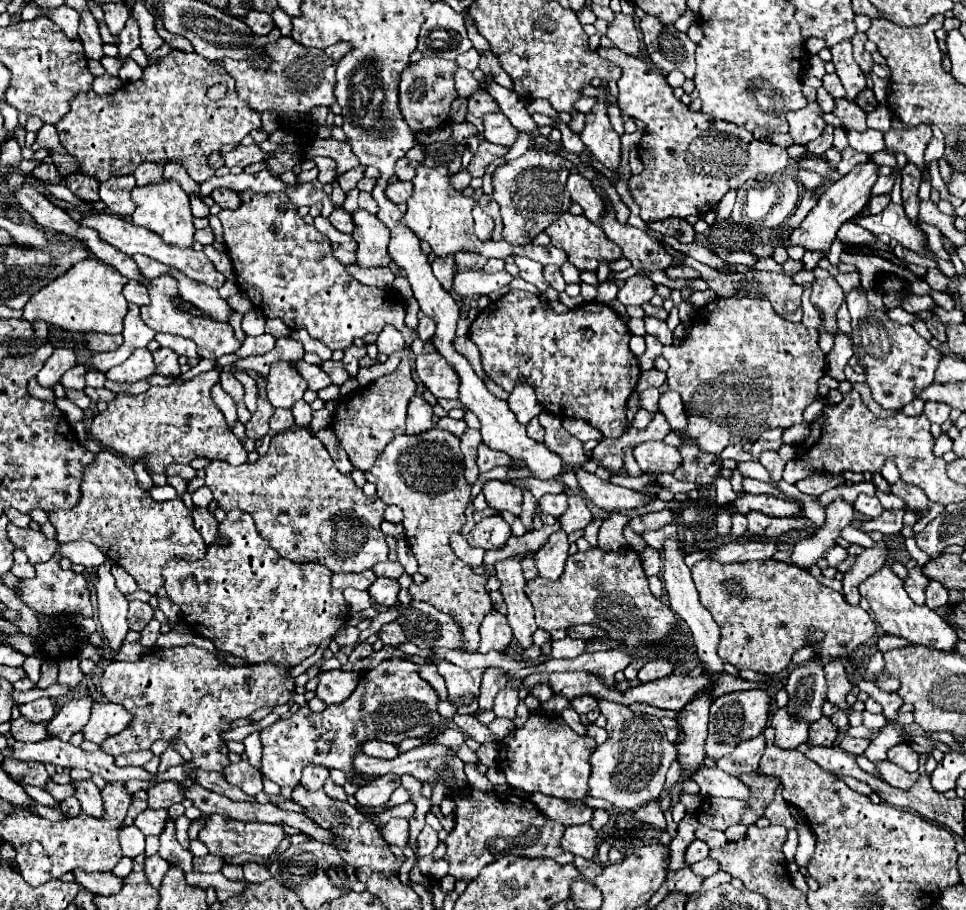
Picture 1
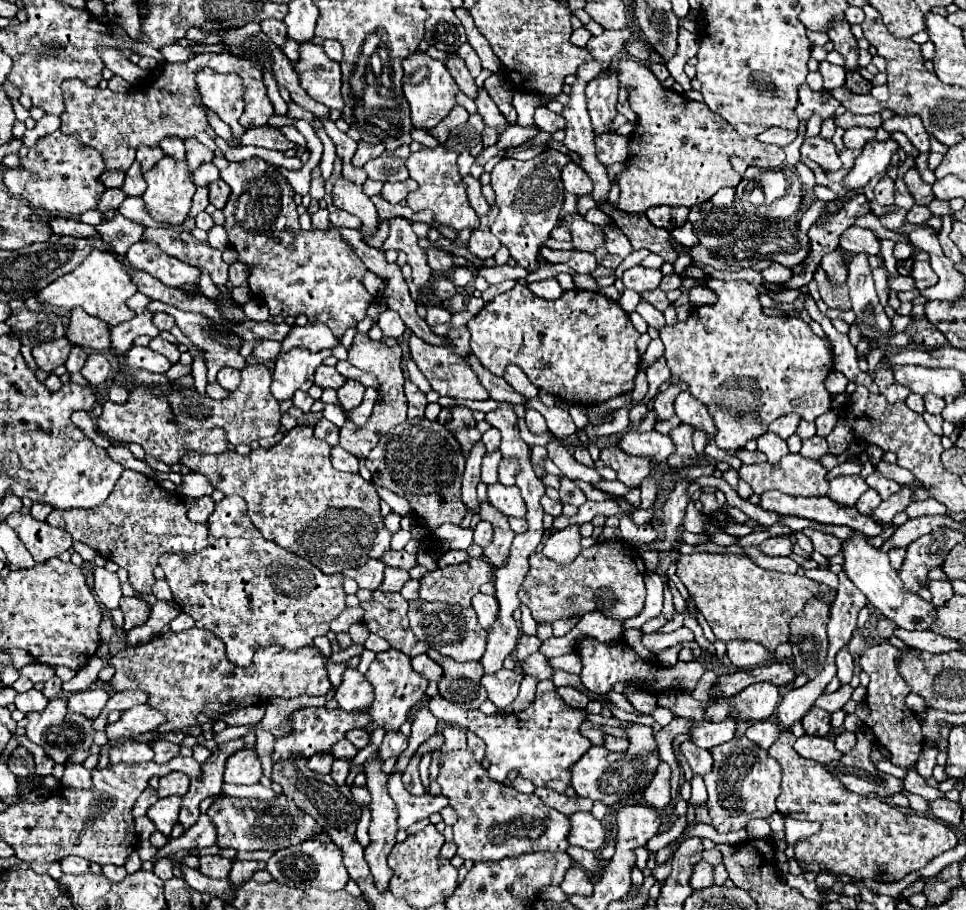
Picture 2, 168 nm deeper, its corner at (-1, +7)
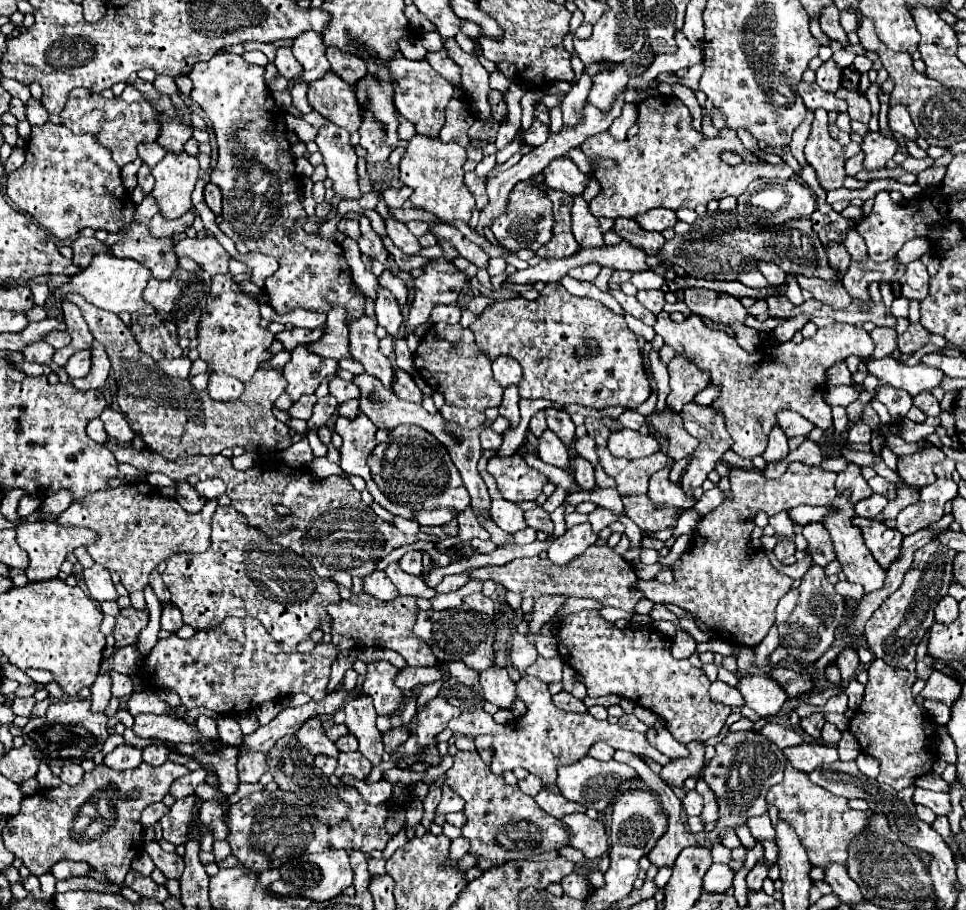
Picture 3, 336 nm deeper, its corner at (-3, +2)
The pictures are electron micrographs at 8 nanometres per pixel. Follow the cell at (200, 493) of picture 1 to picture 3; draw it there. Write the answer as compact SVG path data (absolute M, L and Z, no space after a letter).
M209 479L209 481L199 481L195 485L195 491L205 499L217 499L219 495L225 493L225 485L219 479Z

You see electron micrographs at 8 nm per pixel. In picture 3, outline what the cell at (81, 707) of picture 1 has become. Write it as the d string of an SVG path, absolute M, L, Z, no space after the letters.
M101 675L95 679L93 687L91 687L91 711L93 713L103 713L109 705L109 699L111 699L111 679L109 675Z

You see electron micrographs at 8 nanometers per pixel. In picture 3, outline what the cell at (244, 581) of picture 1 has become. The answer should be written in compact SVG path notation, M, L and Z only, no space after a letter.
M231 505L217 507L211 527L213 533L209 551L201 555L189 555L185 559L181 555L175 555L165 561L167 567L161 573L167 589L171 591L171 603L183 613L183 621L187 625L199 631L221 625L225 617L255 617L265 625L269 635L285 653L295 653L297 645L309 639L311 633L321 627L321 623L331 623L327 605L333 605L341 599L335 581L319 579L315 569L311 569L311 565L303 557L299 557L291 549L283 549L277 543L271 543L259 529L247 525L247 519Z

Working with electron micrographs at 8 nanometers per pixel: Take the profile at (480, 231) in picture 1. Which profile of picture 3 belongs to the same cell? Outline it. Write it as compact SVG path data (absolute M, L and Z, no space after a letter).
M475 171L465 173L465 185L471 191L471 195L477 201L477 211L483 211L483 207L487 205L487 193L485 193L485 179L477 177Z

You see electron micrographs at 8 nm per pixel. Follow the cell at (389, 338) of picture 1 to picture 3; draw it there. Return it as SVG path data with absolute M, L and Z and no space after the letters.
M379 289L379 297L375 301L375 313L377 313L377 323L385 327L389 335L397 337L403 323L403 315L395 297L387 289Z

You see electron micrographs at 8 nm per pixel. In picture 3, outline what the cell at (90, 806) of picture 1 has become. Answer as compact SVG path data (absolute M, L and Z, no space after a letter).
M73 763L73 765L65 765L65 767L63 767L59 779L61 779L63 783L67 783L67 785L79 785L79 781L83 781L83 775L85 775L83 767Z

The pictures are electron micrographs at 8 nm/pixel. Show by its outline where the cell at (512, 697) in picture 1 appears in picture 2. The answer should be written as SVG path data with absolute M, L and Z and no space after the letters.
M503 668L503 670L499 670L491 676L485 674L481 678L481 684L485 686L485 690L489 694L489 700L497 708L507 708L515 700L521 682L519 682L519 676L517 676L515 670L505 670Z

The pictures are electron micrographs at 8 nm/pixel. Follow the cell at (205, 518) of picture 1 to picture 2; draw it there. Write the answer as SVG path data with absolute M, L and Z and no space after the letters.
M201 496L201 498L185 498L185 508L187 508L187 516L193 522L201 522L205 524L215 508L215 502L211 496Z

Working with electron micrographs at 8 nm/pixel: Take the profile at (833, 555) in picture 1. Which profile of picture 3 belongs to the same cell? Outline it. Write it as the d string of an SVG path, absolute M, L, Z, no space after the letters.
M809 523L807 527L803 527L803 537L809 543L809 555L811 555L813 563L825 567L827 563L831 563L835 559L831 537L823 523Z

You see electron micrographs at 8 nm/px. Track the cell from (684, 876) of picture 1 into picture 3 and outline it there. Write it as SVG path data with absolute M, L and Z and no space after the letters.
M713 863L703 877L703 891L705 893L725 893L731 887L733 875L735 873L729 869L729 865Z

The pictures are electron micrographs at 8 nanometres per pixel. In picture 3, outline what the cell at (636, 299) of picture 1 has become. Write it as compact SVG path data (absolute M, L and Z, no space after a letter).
M641 271L641 273L635 273L631 277L631 283L637 287L637 289L661 289L663 283L665 283L665 277L655 273L655 271Z

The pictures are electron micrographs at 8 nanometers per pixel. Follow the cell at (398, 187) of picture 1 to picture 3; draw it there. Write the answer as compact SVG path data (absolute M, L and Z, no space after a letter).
M399 187L399 189L385 189L383 191L383 199L387 203L387 207L403 207L403 203L409 199L411 195L411 187Z

